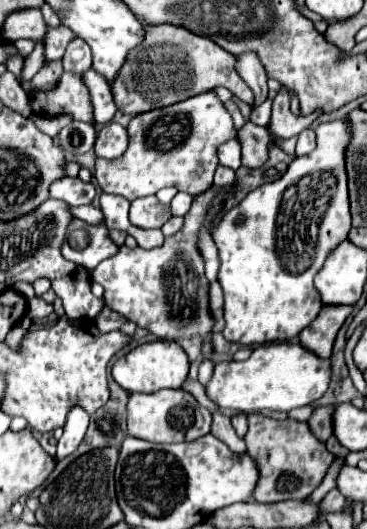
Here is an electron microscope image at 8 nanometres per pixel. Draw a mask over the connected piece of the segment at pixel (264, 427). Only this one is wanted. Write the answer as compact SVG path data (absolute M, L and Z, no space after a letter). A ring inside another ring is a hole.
M247 413L249 431L245 435L245 445L249 457L257 461L259 479L257 489L253 489L253 501L257 503L277 503L285 499L305 499L323 481L333 455L325 449L325 443L317 441L309 431L307 423L285 419L275 421L261 413Z

